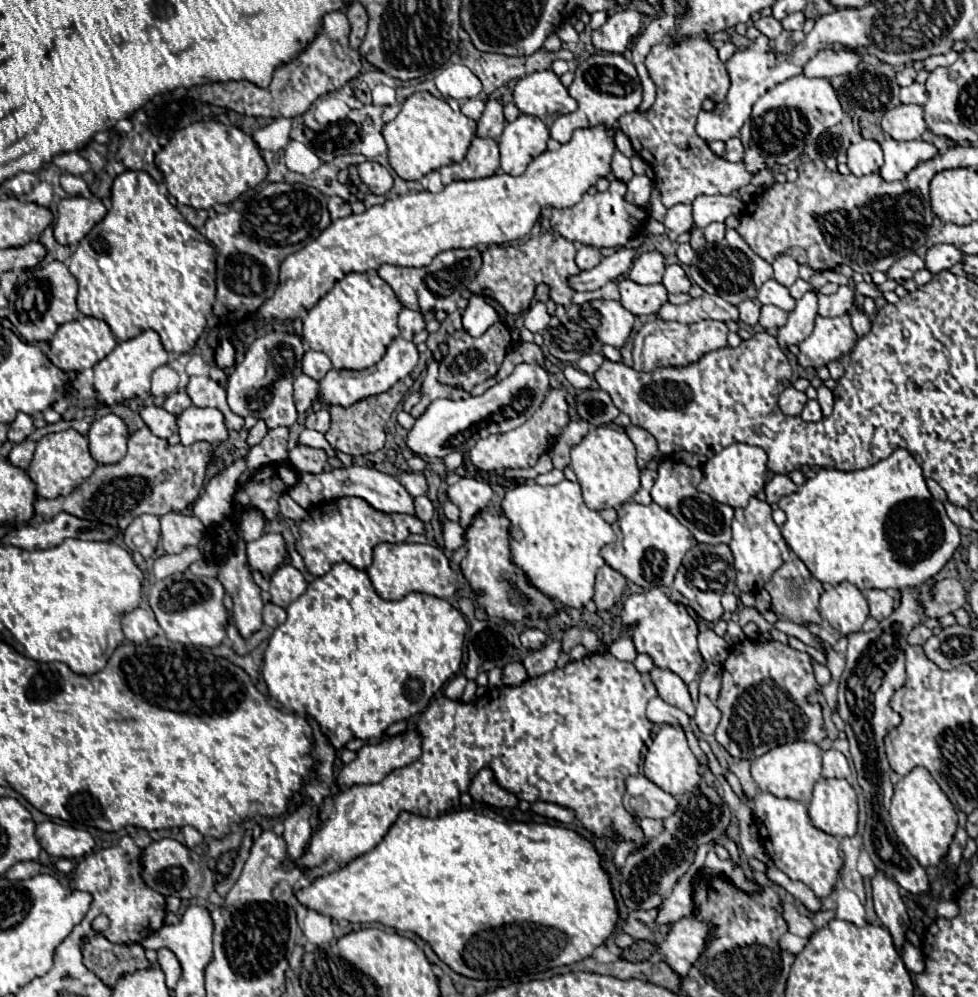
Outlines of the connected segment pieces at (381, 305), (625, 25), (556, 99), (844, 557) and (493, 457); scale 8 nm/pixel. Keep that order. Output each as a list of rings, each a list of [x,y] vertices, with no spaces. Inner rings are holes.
[[[367,270],[363,274],[347,274],[343,280],[339,280],[331,292],[327,292],[303,318],[303,340],[307,340],[311,350],[319,350],[323,354],[327,354],[333,362],[335,368],[347,368],[347,370],[365,370],[373,364],[377,364],[387,346],[391,344],[393,338],[399,336],[399,328],[397,328],[397,314],[401,312],[401,304],[395,296],[395,292],[391,290],[391,286],[381,280],[377,276],[375,270]]]
[[[633,10],[615,12],[615,14],[611,14],[607,18],[607,22],[599,30],[593,30],[593,46],[599,52],[617,52],[617,54],[623,54],[625,48],[629,46],[629,42],[639,34],[639,30],[641,30],[641,14],[639,12],[633,12]]]
[[[553,70],[531,72],[517,80],[513,88],[513,104],[521,114],[541,118],[545,126],[551,126],[555,118],[575,112],[577,108],[577,102],[569,96]]]
[[[903,448],[863,470],[843,472],[821,468],[815,478],[801,486],[801,490],[791,496],[783,496],[779,500],[779,508],[787,514],[781,534],[789,548],[805,562],[817,580],[833,586],[847,580],[859,590],[917,588],[947,564],[961,538],[959,528],[949,520],[943,504],[927,490],[921,466]]]
[[[555,388],[555,394],[547,394],[545,398],[545,406],[537,410],[535,416],[531,416],[523,426],[505,432],[505,434],[495,434],[489,436],[485,440],[479,440],[475,444],[475,448],[471,448],[469,458],[473,462],[475,468],[479,470],[497,470],[497,468],[529,468],[535,466],[537,458],[541,452],[551,450],[551,446],[555,444],[557,436],[561,434],[561,430],[569,424],[569,404],[565,400],[565,392]]]

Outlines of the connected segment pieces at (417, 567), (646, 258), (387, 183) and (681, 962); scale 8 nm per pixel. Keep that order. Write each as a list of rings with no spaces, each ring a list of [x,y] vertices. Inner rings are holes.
[[[377,544],[373,564],[365,570],[383,600],[401,600],[409,592],[421,592],[437,598],[451,598],[457,590],[457,574],[451,570],[441,548],[429,544]]]
[[[651,250],[651,252],[643,252],[635,258],[631,270],[629,270],[629,278],[637,284],[657,284],[661,282],[665,270],[665,262],[661,252]]]
[[[363,162],[359,164],[359,176],[361,180],[371,188],[373,194],[385,194],[393,186],[393,178],[387,168],[383,168],[379,162]]]
[[[689,914],[669,930],[657,950],[665,954],[665,962],[679,976],[687,976],[695,960],[703,954],[703,948],[707,948],[707,936],[711,936],[711,924]]]

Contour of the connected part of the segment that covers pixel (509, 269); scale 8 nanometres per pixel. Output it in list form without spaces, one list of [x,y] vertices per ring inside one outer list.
[[[541,232],[537,238],[531,238],[519,246],[490,245],[483,252],[483,266],[477,272],[475,280],[469,284],[473,294],[489,296],[497,300],[509,314],[523,314],[529,308],[529,302],[535,294],[535,286],[545,282],[555,304],[569,306],[573,290],[567,284],[567,278],[579,274],[575,264],[575,244],[565,240],[555,232]]]

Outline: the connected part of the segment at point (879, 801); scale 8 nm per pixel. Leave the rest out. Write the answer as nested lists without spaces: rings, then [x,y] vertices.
[[[923,584],[919,588],[917,594],[903,594],[901,598],[901,606],[899,610],[895,610],[887,620],[879,622],[879,626],[871,632],[857,632],[857,634],[849,634],[849,648],[847,648],[847,666],[843,670],[841,676],[841,684],[839,684],[839,716],[845,722],[845,734],[847,740],[851,744],[851,756],[855,762],[855,770],[859,774],[859,786],[863,788],[863,796],[865,796],[865,806],[867,806],[867,824],[865,824],[865,832],[863,832],[863,848],[869,852],[873,864],[883,870],[885,874],[889,874],[891,878],[895,878],[895,882],[905,888],[907,892],[919,896],[923,892],[929,892],[929,878],[925,868],[907,852],[907,848],[899,842],[899,838],[893,832],[893,826],[889,824],[889,804],[891,804],[891,796],[893,796],[893,784],[891,784],[891,766],[887,762],[885,756],[885,734],[889,728],[897,726],[901,722],[901,716],[895,714],[889,706],[889,700],[893,696],[893,692],[897,688],[901,688],[905,684],[905,646],[907,646],[907,634],[911,632],[913,626],[921,624],[921,606],[917,604],[919,598],[927,598],[933,592],[933,584]]]

